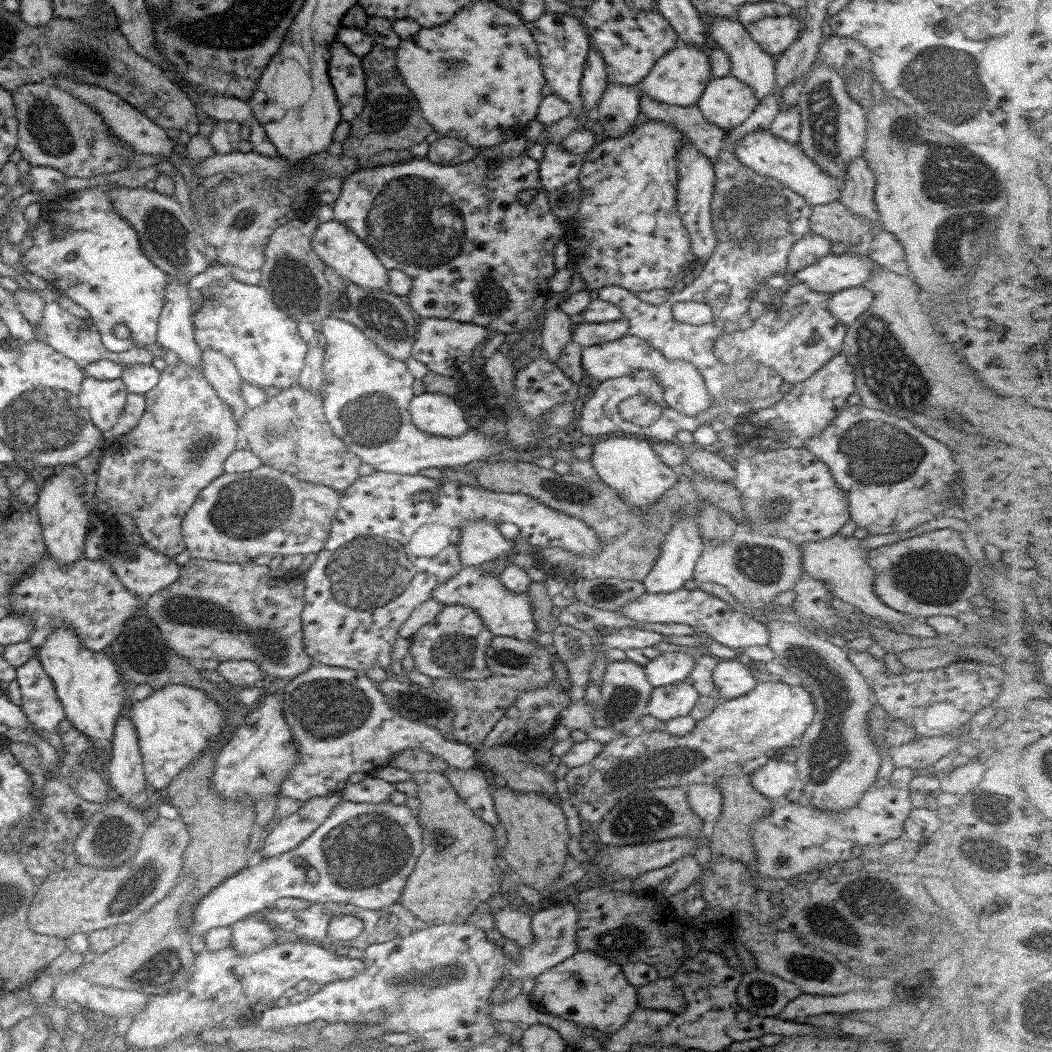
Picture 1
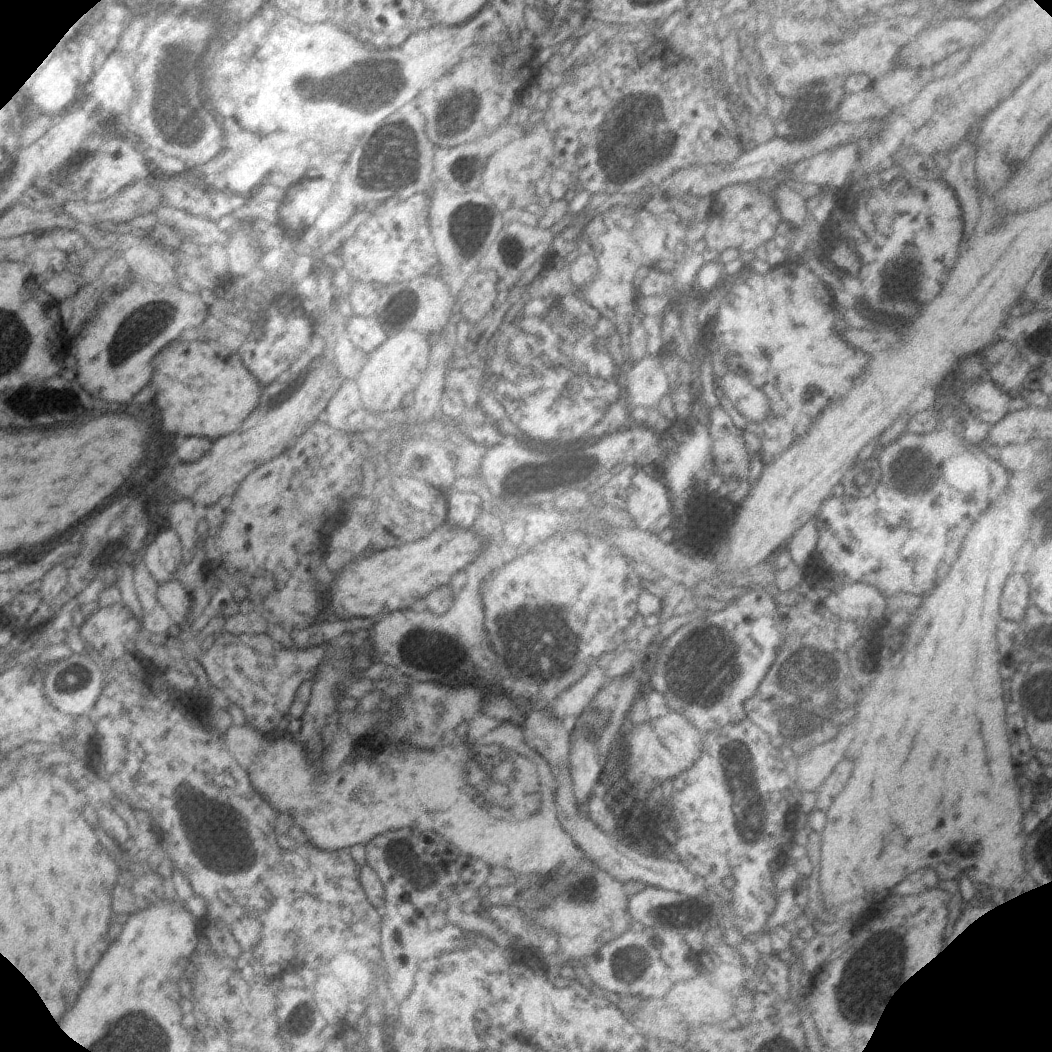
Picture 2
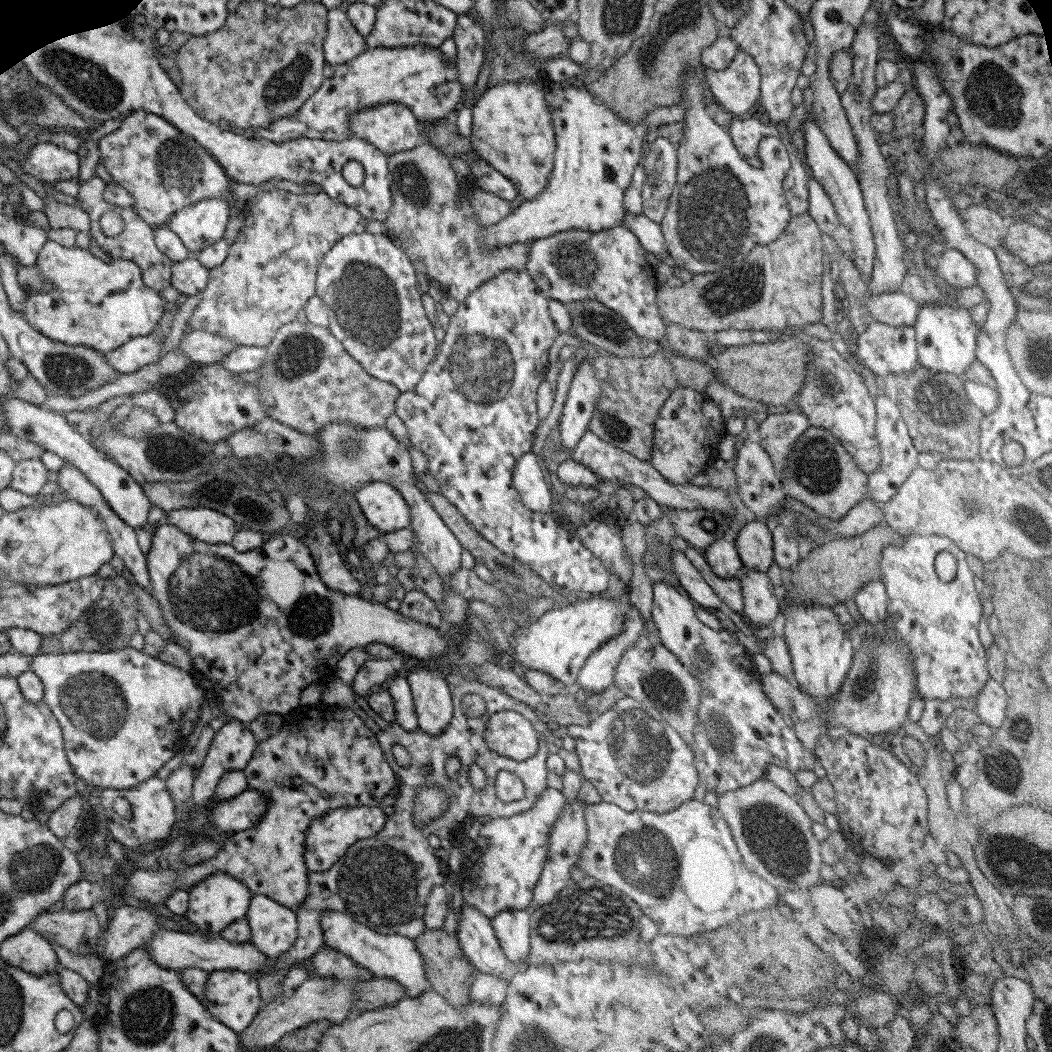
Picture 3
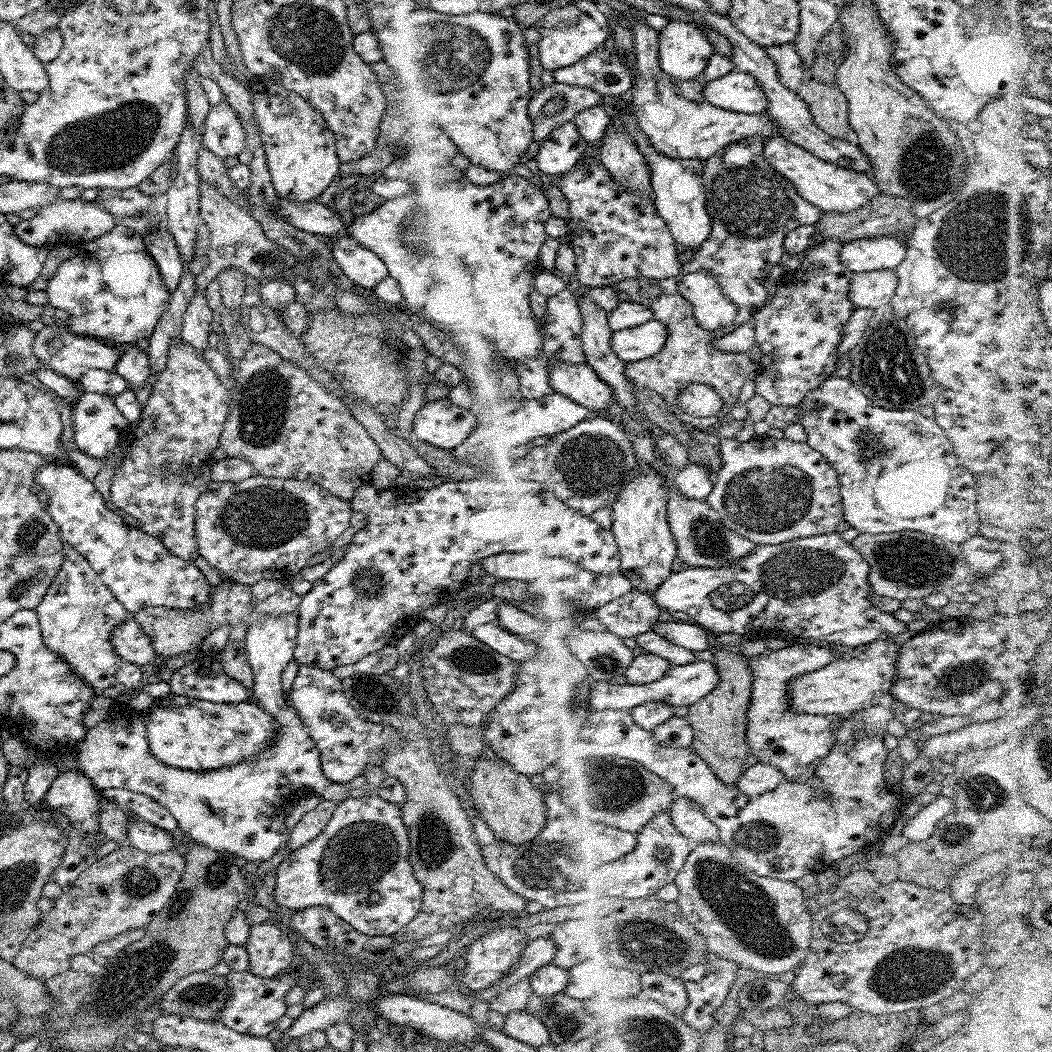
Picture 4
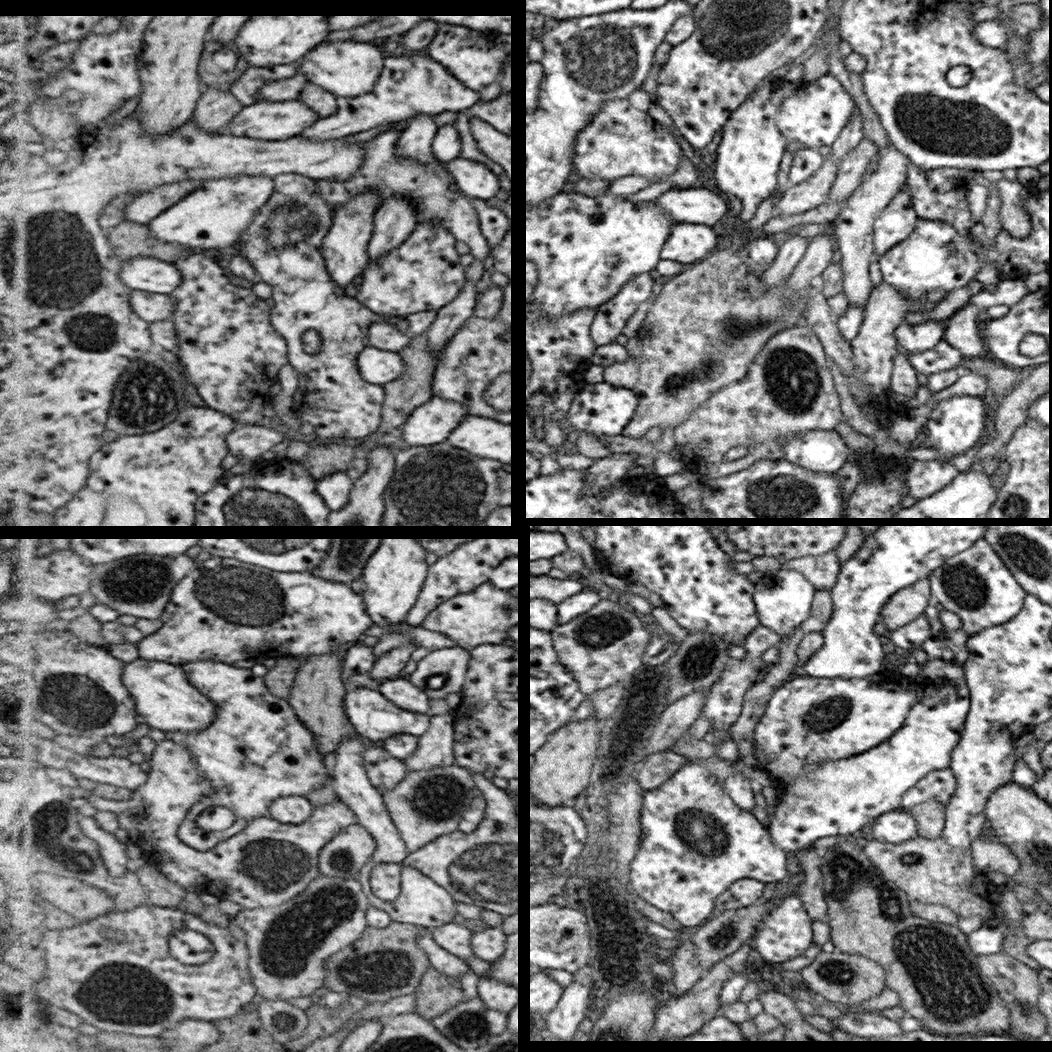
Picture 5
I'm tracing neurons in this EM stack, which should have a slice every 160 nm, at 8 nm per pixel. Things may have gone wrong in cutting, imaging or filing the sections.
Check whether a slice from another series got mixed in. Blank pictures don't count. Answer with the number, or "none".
2

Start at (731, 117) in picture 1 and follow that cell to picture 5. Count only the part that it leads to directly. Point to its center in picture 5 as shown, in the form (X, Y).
(281, 120)

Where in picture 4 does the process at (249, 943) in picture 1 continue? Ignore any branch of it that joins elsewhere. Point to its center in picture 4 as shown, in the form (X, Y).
(270, 950)

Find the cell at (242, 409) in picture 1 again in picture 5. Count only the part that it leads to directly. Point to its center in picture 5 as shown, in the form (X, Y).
(854, 225)

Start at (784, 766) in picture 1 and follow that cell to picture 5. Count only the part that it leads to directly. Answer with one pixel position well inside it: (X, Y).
(291, 811)

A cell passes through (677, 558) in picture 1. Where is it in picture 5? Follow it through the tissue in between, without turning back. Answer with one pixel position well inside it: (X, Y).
(333, 489)

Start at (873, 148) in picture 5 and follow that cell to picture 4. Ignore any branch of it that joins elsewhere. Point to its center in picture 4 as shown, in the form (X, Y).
(237, 241)

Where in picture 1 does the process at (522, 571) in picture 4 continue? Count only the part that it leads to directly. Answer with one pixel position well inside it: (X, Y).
(481, 542)

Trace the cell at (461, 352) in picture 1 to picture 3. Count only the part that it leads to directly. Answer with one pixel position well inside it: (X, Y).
(331, 567)

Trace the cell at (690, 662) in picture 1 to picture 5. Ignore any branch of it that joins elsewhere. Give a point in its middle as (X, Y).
(400, 693)

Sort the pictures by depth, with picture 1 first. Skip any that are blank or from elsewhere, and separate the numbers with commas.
1, 3, 4, 5

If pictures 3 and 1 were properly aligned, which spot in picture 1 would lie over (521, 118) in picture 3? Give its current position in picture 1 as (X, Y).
(177, 737)

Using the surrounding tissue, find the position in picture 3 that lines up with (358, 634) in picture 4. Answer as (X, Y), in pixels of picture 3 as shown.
(519, 330)

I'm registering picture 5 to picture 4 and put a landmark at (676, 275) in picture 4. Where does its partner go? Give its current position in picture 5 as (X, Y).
(357, 300)

